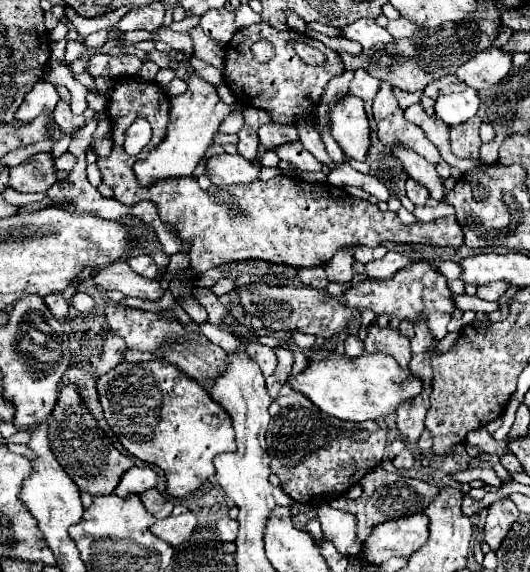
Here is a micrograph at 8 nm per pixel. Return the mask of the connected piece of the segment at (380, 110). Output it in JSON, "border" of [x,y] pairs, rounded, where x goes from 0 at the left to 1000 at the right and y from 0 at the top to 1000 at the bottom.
{"border":[[[719,145],[719,156],[708,166],[704,177],[704,205],[711,212],[715,243],[726,257],[742,257],[749,250],[760,250],[764,257],[775,257],[794,274],[802,274],[817,292],[825,295],[825,306],[840,316],[847,309],[847,288],[832,278],[825,257],[802,240],[798,226],[772,215],[760,205],[760,191],[753,187],[742,152],[734,145]]]}

